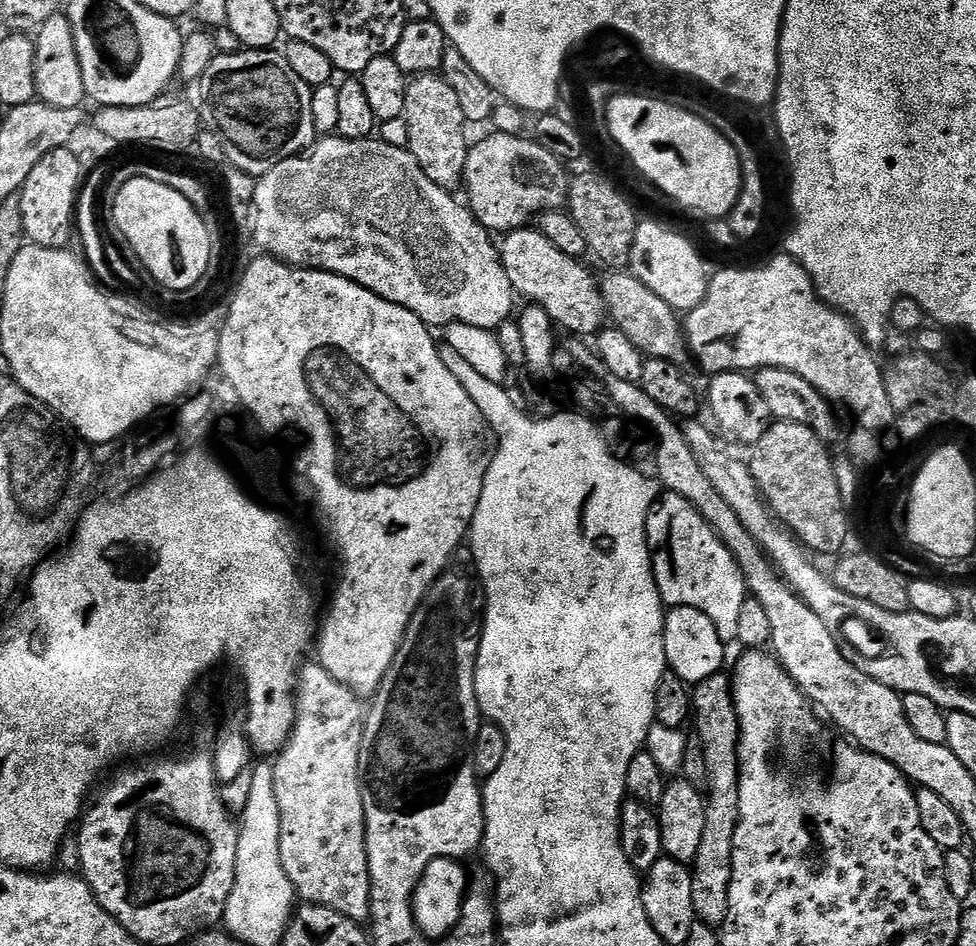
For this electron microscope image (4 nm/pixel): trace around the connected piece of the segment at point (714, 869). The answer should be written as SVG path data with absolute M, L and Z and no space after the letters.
M727 675L710 676L695 685L690 692L690 724L696 727L695 743L700 746L700 755L705 762L707 780L706 799L704 801L704 825L702 842L690 865L692 873L692 902L699 923L707 926L720 926L724 923L728 909L728 886L732 873L732 834L736 829L736 811L738 810L738 786L740 785L740 767L736 758L736 747L740 741L739 721L732 705L732 687Z

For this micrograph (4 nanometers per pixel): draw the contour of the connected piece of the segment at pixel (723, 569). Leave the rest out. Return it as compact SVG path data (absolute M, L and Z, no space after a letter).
M674 492L661 495L644 519L644 539L661 601L674 608L702 610L718 630L720 640L735 641L738 614L742 614L746 599L744 575L736 558L694 505Z

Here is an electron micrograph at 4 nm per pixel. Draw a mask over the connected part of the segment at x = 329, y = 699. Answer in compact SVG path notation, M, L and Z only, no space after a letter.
M311 663L299 670L296 723L275 757L276 765L270 768L280 815L280 866L303 903L324 906L364 922L370 916L370 857L364 845L360 793L360 747L366 714L356 693L339 684L319 663Z

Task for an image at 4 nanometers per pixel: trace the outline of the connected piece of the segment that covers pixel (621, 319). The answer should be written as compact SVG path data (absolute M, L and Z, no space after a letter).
M627 271L610 273L604 281L599 281L598 289L604 300L607 319L618 330L622 330L622 334L626 334L628 341L640 349L645 357L656 357L669 362L677 362L681 358L686 343L675 308L662 302L662 298L658 298L641 280L635 280Z

